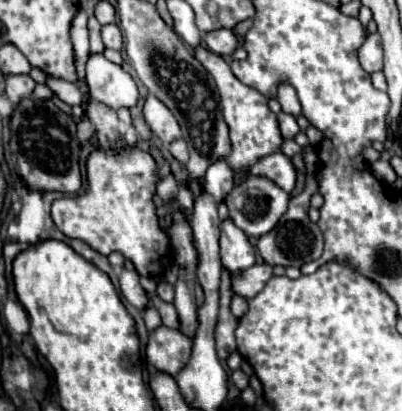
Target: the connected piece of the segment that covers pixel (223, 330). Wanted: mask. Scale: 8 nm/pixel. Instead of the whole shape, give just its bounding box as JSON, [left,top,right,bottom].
[215,267,237,359]

